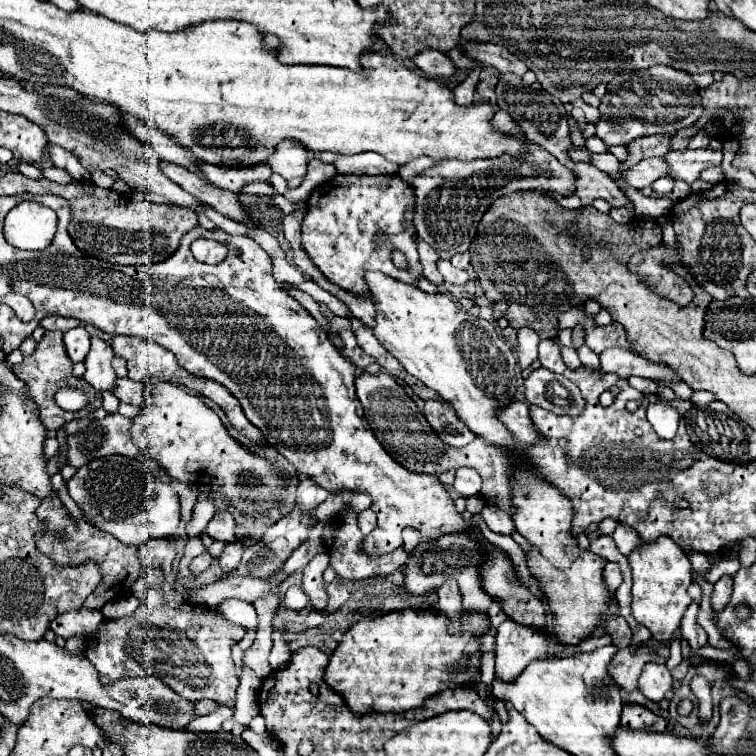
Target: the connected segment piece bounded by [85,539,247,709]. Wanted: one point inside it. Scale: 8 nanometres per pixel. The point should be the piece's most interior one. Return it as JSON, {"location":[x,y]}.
{"location":[198,668]}

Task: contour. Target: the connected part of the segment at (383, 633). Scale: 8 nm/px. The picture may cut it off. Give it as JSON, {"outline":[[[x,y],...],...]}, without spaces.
{"outline":[[[403,607],[399,611],[391,611],[391,613],[385,613],[385,615],[379,615],[375,619],[369,619],[369,617],[363,617],[359,619],[345,635],[343,635],[343,641],[337,645],[337,649],[333,651],[331,659],[329,659],[329,665],[325,669],[325,683],[331,685],[337,693],[343,693],[349,709],[353,709],[355,713],[369,713],[369,709],[373,709],[375,713],[403,713],[403,711],[409,711],[409,709],[417,709],[425,703],[425,699],[445,691],[445,689],[455,689],[455,687],[461,687],[461,685],[475,685],[481,677],[481,637],[489,631],[489,615],[479,609],[461,609],[461,629],[459,633],[449,633],[447,631],[447,619],[445,615],[441,615],[435,607]]]}

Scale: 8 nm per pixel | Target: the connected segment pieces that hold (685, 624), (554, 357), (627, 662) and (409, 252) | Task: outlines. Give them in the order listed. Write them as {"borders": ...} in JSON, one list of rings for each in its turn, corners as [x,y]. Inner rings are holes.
{"borders":[[[[691,601],[681,621],[681,635],[683,639],[689,641],[691,649],[699,649],[707,643],[707,633],[703,631],[703,627],[697,625],[697,611],[699,611],[699,601]]],[[[543,339],[539,343],[539,361],[541,361],[541,367],[549,367],[549,363],[563,363],[559,345],[555,339]]],[[[639,647],[637,653],[631,653],[629,649],[621,649],[613,655],[613,661],[609,663],[609,675],[617,683],[617,687],[625,689],[627,693],[637,687],[637,679],[641,675],[641,669],[645,663],[655,661],[655,663],[665,663],[663,657],[657,657],[653,649],[649,647]]],[[[335,175],[319,185],[307,199],[307,213],[301,223],[301,245],[331,283],[353,295],[371,299],[365,271],[381,271],[397,281],[417,285],[423,269],[415,245],[413,201],[413,189],[405,185],[399,175]],[[391,249],[399,249],[407,255],[407,271],[393,265],[389,257]]]]}

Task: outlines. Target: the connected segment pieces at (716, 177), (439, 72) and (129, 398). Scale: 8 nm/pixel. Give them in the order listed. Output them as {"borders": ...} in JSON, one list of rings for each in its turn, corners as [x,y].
{"borders":[[[[713,167],[709,169],[705,169],[701,172],[700,179],[712,182],[712,184],[716,184],[717,182],[722,182],[725,180],[725,174],[723,173],[723,169],[721,167]]],[[[423,49],[411,61],[429,77],[451,77],[455,73],[455,65],[451,63],[451,59],[437,49]]],[[[117,379],[117,385],[111,389],[111,393],[121,401],[121,403],[129,403],[129,405],[137,405],[141,407],[143,399],[143,385],[135,383],[131,379]]]]}

